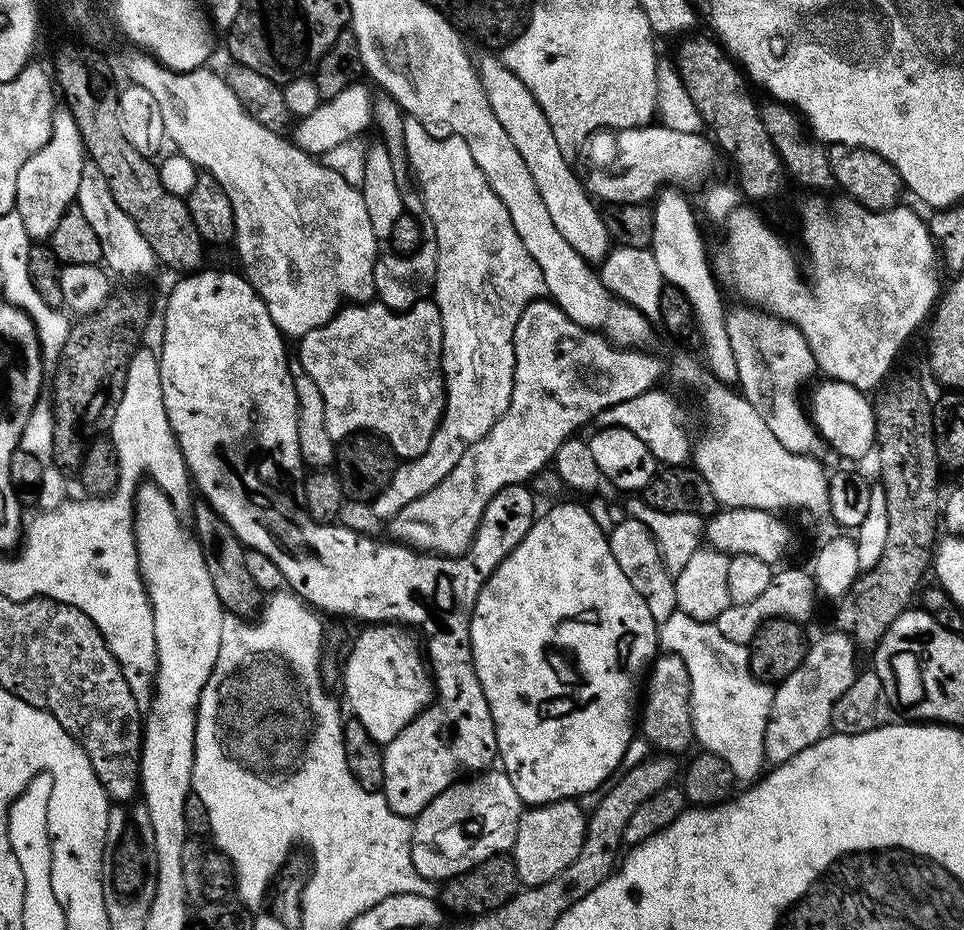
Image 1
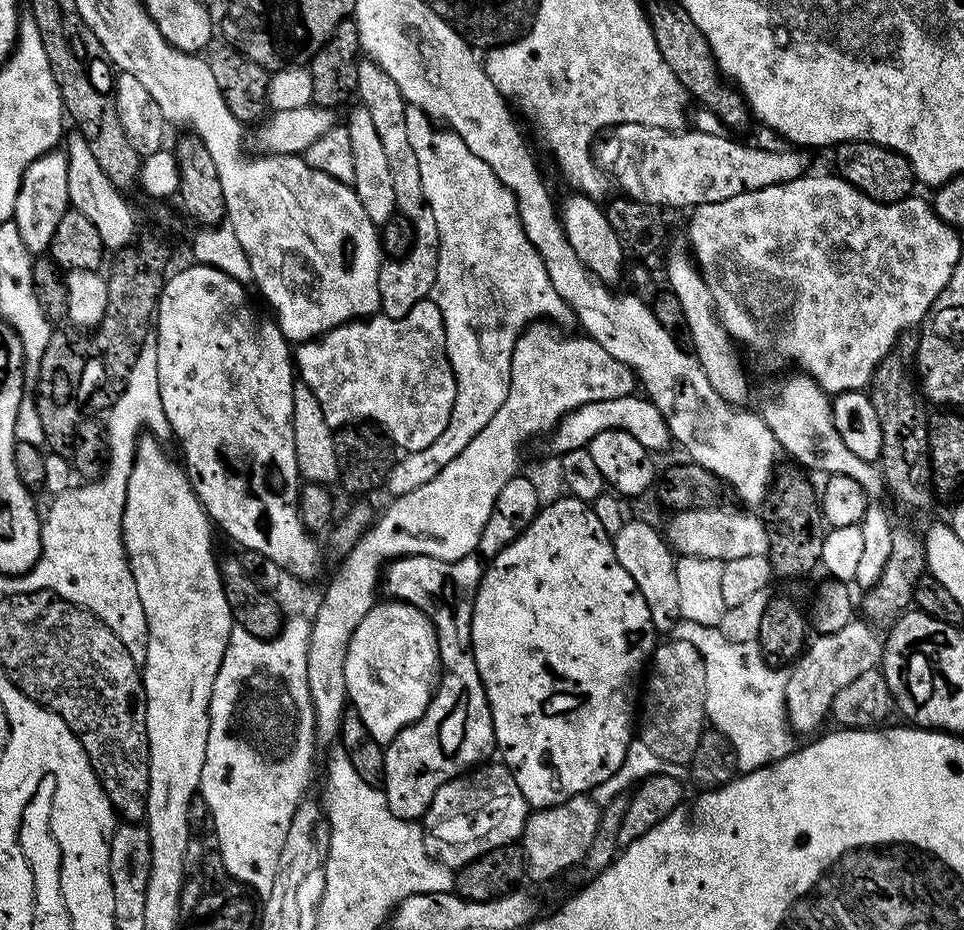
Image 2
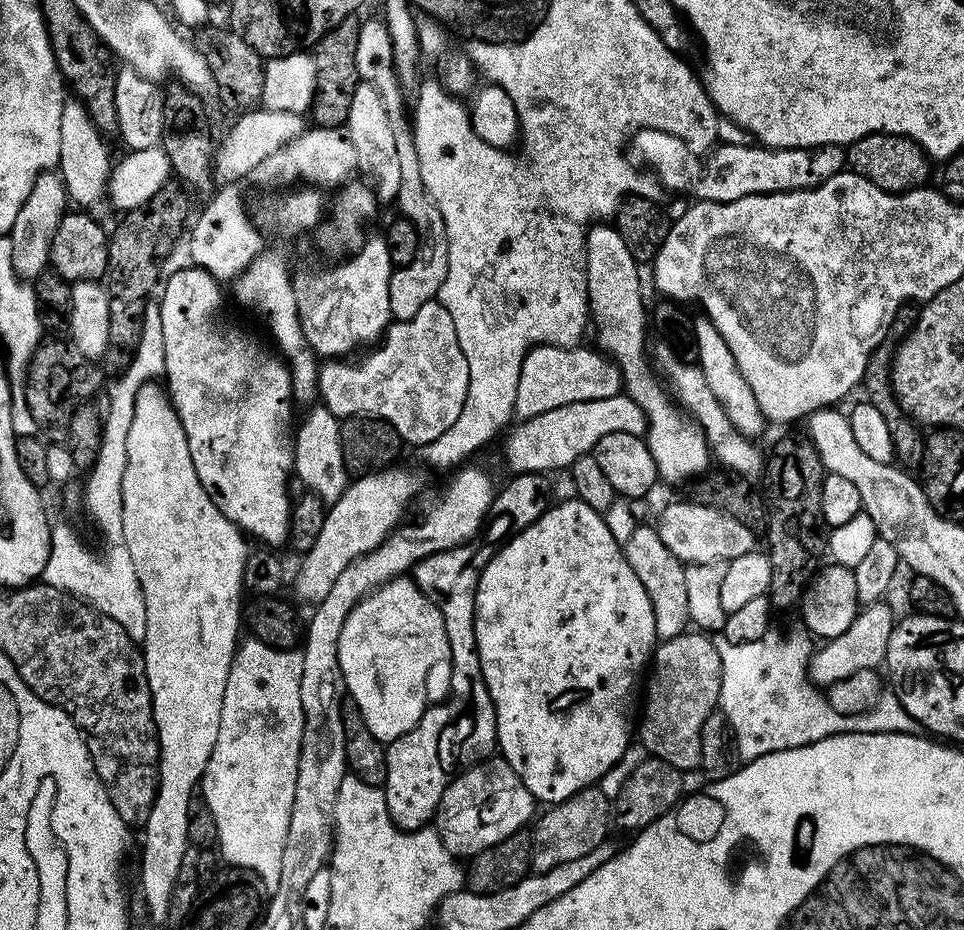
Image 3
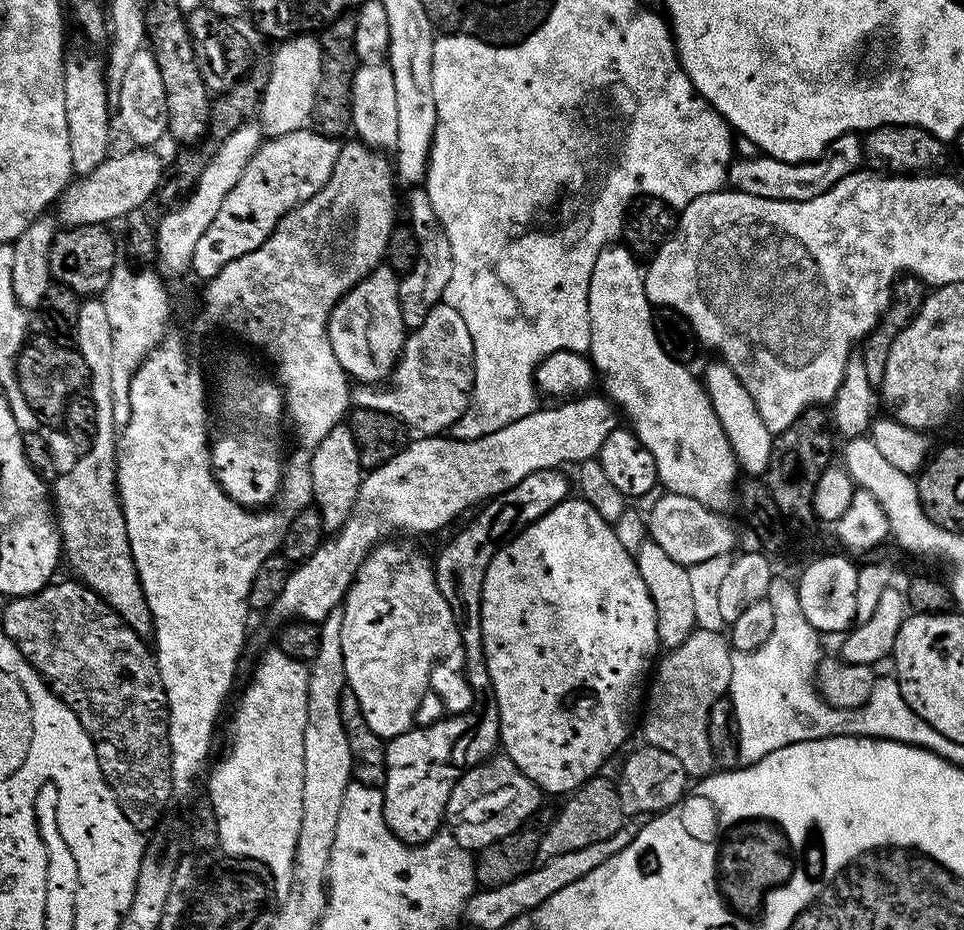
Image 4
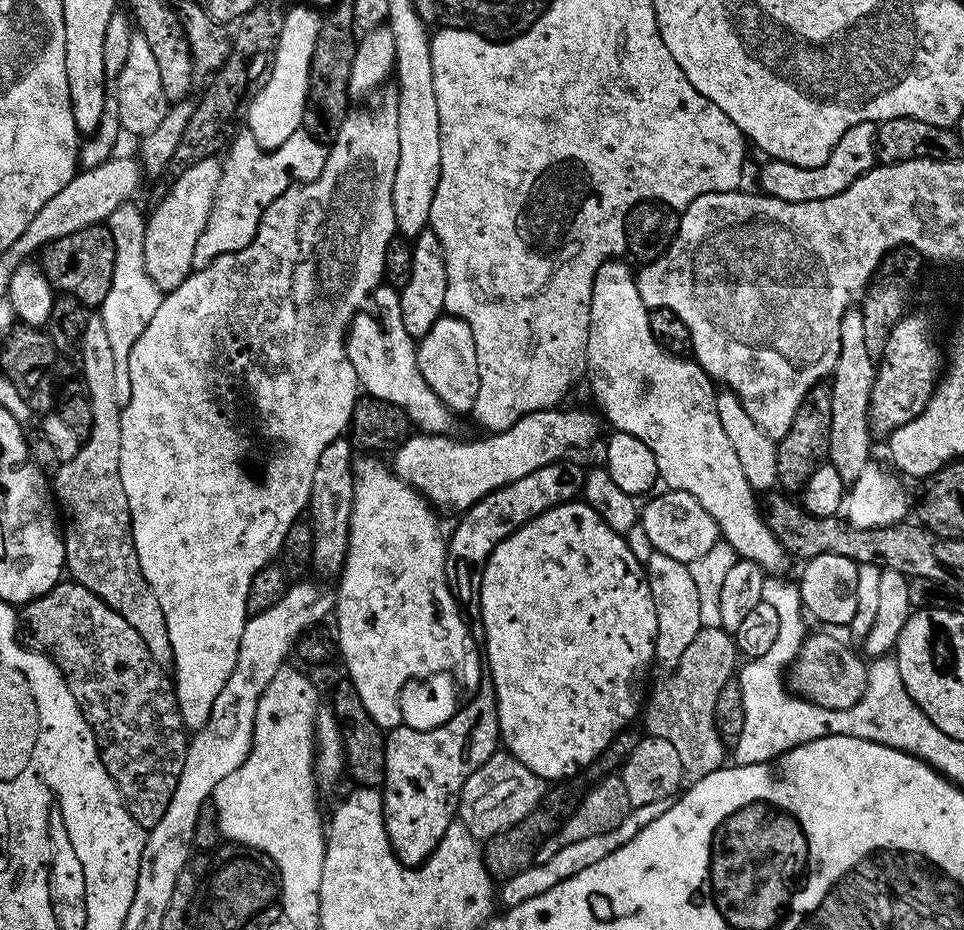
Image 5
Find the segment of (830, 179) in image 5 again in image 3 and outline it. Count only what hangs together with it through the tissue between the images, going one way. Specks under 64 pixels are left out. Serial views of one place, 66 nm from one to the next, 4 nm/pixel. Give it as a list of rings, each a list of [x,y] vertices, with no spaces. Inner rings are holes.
[[[643,128],[635,133],[634,144],[635,140],[641,158],[653,168],[651,171],[655,179],[665,189],[689,192],[696,200],[734,202],[754,194],[778,194],[817,188],[826,182],[826,178],[846,168],[846,152],[838,144],[826,144],[822,148],[751,148],[748,142],[724,142],[724,145],[721,143],[707,153],[709,156],[705,164],[699,164],[694,157],[683,152],[685,149],[675,136],[665,132]]]

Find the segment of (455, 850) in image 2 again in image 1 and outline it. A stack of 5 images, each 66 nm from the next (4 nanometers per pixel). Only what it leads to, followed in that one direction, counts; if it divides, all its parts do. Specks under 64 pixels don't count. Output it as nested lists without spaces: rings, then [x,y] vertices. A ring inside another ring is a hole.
[[[485,770],[457,779],[415,817],[410,845],[412,865],[425,880],[447,882],[472,865],[511,849],[522,805],[508,773],[492,771]]]

